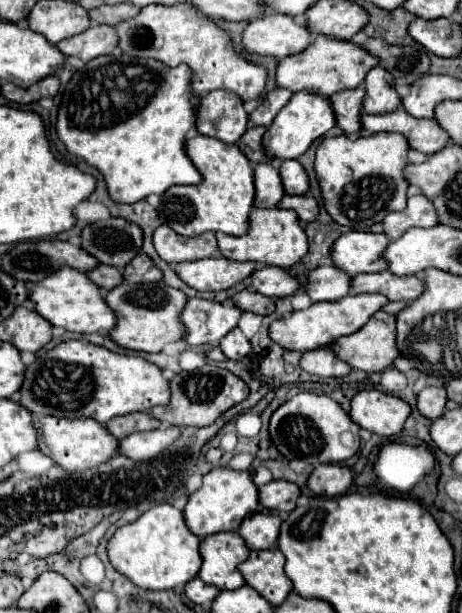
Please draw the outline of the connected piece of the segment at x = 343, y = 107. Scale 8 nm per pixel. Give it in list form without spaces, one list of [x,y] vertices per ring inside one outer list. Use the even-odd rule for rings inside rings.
[[[362,88],[342,90],[342,92],[330,96],[330,104],[334,106],[336,126],[340,126],[346,134],[358,134],[360,132],[362,100],[364,100],[364,90]]]

